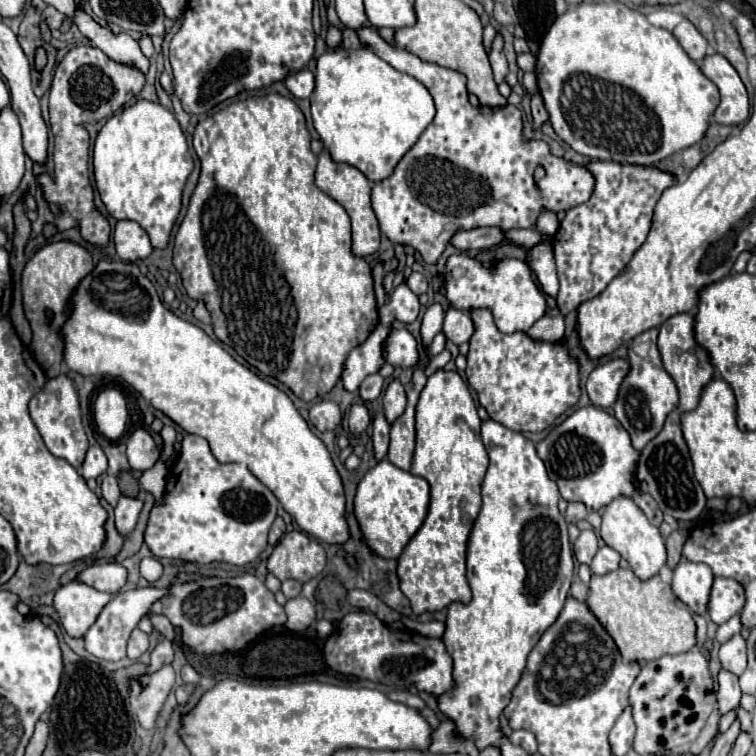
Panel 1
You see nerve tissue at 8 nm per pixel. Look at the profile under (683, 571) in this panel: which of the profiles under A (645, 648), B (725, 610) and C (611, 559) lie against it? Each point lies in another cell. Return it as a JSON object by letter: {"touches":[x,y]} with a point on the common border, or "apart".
{"A":{"touches":[680,599]},"B":{"touches":[710,596]},"C":"apart"}

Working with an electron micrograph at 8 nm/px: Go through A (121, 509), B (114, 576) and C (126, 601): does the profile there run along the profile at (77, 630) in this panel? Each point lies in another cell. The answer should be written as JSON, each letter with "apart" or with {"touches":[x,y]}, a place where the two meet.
{"A":"apart","B":{"touches":[93,587]},"C":{"touches":[97,617]}}

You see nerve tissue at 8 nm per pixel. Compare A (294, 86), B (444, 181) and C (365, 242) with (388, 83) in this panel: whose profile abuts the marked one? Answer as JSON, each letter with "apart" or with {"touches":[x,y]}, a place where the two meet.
{"A":{"touches":[314,85]},"B":{"touches":[422,85]},"C":{"touches":[349,164]}}

